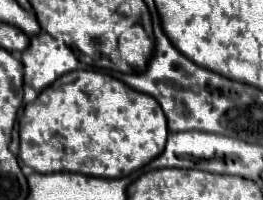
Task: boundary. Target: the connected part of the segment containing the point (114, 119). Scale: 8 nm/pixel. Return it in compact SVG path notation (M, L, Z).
M75 70L57 78L53 86L47 86L43 92L39 92L35 102L25 104L19 120L19 134L19 156L35 172L81 172L87 176L121 178L155 160L165 148L169 130L165 114L153 96L137 92L109 74Z

